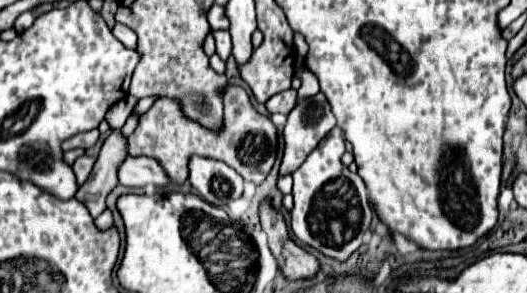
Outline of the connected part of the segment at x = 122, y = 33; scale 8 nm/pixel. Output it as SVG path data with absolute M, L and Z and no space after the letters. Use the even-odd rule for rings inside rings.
M116 23L114 25L114 29L112 29L112 33L114 33L114 37L118 37L126 47L136 47L136 33L132 33L132 29L128 29L126 25L120 25L120 23Z

